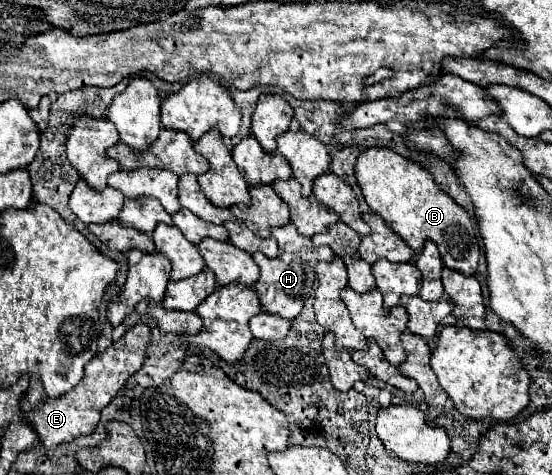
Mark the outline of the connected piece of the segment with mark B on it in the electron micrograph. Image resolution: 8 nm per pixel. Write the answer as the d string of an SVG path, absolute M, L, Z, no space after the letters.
M371 147L359 155L355 177L371 211L379 215L415 253L421 251L425 239L431 239L437 243L445 267L463 275L475 273L479 261L477 229L471 223L469 213L435 185L429 171L391 149Z

